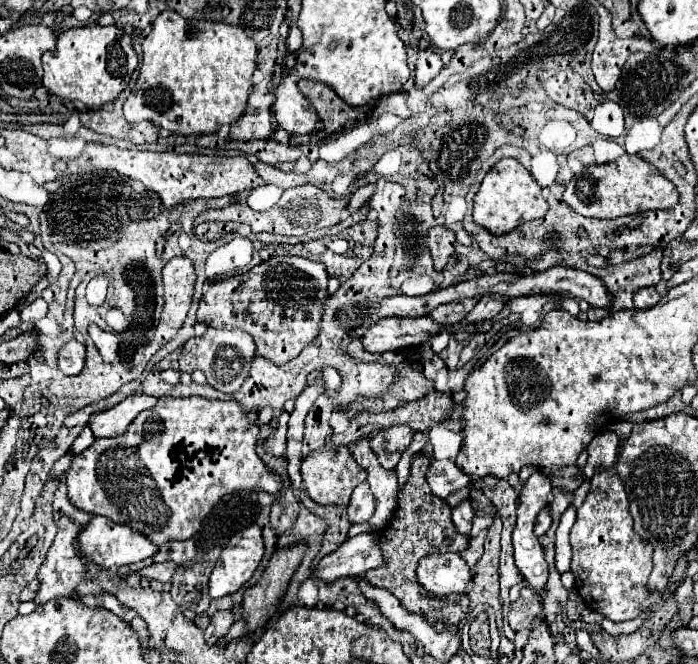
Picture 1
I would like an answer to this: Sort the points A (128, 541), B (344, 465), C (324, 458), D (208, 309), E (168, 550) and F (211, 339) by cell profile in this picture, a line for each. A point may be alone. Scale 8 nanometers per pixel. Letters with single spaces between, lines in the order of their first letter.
A
B C
D
E
F

